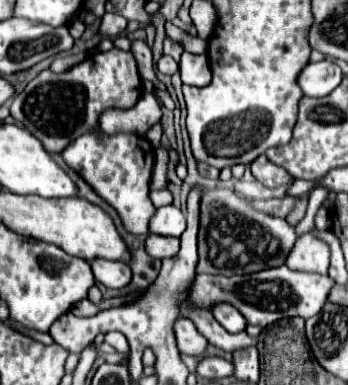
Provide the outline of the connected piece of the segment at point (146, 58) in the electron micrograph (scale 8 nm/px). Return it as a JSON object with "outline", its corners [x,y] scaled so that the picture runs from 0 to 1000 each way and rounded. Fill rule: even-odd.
{"outline":[[[382,104],[382,109],[376,109],[376,135],[388,140],[388,161],[394,161],[394,171],[399,171],[405,203],[411,203],[411,208],[428,208],[428,213],[440,213],[445,226],[474,234],[474,221],[457,213],[451,197],[445,197],[440,145],[434,145],[434,125],[422,119],[422,109],[417,109],[417,104]]]}

